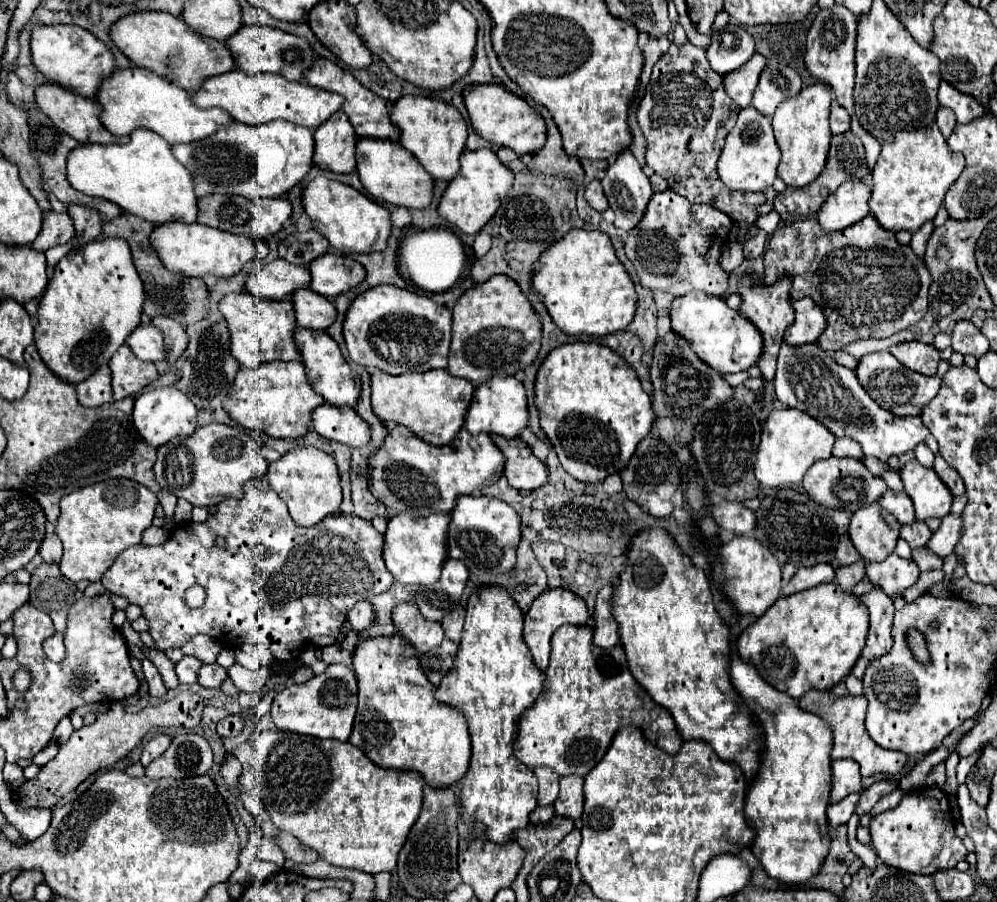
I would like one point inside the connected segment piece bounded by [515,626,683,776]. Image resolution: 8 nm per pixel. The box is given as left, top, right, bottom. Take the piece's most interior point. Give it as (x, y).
(589, 692)

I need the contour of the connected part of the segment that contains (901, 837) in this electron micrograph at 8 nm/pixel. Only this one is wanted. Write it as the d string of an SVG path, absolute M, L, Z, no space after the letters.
M939 788L907 792L895 808L877 814L869 830L873 848L885 864L913 874L931 876L937 870L949 870L967 854L967 848L955 834L949 798Z

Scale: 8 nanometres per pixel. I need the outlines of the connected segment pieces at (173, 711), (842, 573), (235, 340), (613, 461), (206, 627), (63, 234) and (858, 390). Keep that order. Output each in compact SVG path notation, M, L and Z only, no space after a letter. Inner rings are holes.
M187 690L181 692L181 694L177 694L173 700L167 700L167 702L163 702L163 704L159 704L159 706L147 706L147 708L143 708L143 710L139 710L139 712L131 712L131 714L123 710L121 702L111 704L111 710L109 710L109 712L97 714L95 724L83 726L81 730L75 730L73 736L71 736L65 744L59 746L59 754L57 754L51 762L47 762L47 764L41 768L41 772L37 774L37 778L27 780L27 782L19 788L19 806L23 806L23 808L27 808L27 806L51 808L51 806L53 806L55 802L59 802L67 792L75 790L89 774L93 774L93 772L97 772L97 770L101 770L101 768L107 768L107 766L115 764L117 760L125 758L135 746L141 744L141 740L143 740L149 732L155 732L157 728L171 728L171 726L175 726L175 728L195 728L195 726L201 722L203 708L205 708L203 698L201 698L199 694L187 692Z
M863 558L851 566L839 566L837 562L833 562L833 568L835 568L835 580L839 582L841 588L847 588L847 592L851 592L853 586L865 578L865 560Z
M227 294L219 302L219 310L227 320L229 332L231 332L231 354L241 366L255 368L259 362L271 362L271 360L301 360L301 354L295 346L295 312L293 302L289 298L285 300L263 300L255 298L253 294Z
M593 342L563 344L549 352L537 372L535 404L539 408L541 428L557 450L563 468L581 482L603 482L607 476L619 474L635 454L637 444L653 426L651 400L641 388L635 370L631 370L631 366L627 366L627 362L623 362L623 358L619 358L613 350Z
M265 478L247 482L243 490L243 498L227 498L219 502L219 510L209 516L207 522L177 526L171 538L161 546L135 544L125 548L111 564L111 570L103 574L101 582L109 592L143 608L143 616L149 622L149 634L157 650L181 648L187 638L207 634L229 646L267 644L275 660L289 662L297 658L301 644L313 636L337 638L339 628L345 622L345 614L351 606L355 606L355 602L369 600L371 596L383 594L391 588L393 578L381 556L383 534L379 534L371 522L357 516L333 514L327 522L321 522L313 530L303 530L301 526L295 526L287 506L271 490ZM217 534L225 538L227 548L221 550L215 546ZM193 584L203 586L207 592L205 604L199 608L189 608L185 604L185 590Z
M47 212L43 216L43 230L39 234L39 238L35 238L35 242L31 244L35 250L39 252L45 252L53 246L59 246L59 244L65 244L71 236L75 234L73 230L73 220L67 212Z
M787 340L781 342L781 350L777 356L777 372L775 372L775 396L787 408L797 408L823 422L837 438L847 436L861 444L865 456L875 456L887 460L891 454L905 454L913 450L919 442L923 442L929 432L923 424L921 416L915 418L899 418L879 404L863 390L853 370L837 364L831 354L813 344L791 346Z

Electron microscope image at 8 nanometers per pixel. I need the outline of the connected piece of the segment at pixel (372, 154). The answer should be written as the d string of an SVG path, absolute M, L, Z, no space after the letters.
M359 138L357 142L357 174L365 190L381 200L405 208L427 208L433 200L433 178L423 170L423 166L409 154L399 142L377 140L377 138Z

